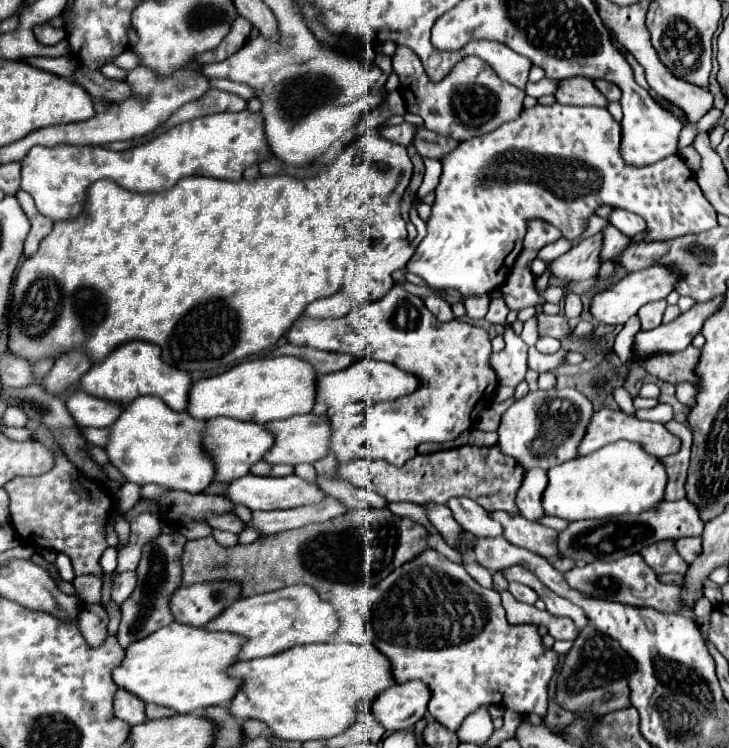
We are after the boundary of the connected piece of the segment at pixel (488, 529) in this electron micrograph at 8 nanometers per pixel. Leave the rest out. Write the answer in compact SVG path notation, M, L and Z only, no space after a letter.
M469 498L449 500L447 504L455 516L455 520L463 526L465 532L473 534L475 538L497 538L503 536L503 528L499 522L491 518L491 514L481 508L477 502Z

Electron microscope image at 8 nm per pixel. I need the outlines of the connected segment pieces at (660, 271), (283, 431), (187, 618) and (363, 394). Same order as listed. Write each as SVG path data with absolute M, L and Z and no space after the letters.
M651 266L651 268L641 270L641 272L627 274L625 278L621 278L619 282L609 286L607 290L593 294L589 312L591 312L591 316L595 320L599 320L603 324L613 324L613 326L625 324L631 316L637 314L637 310L643 304L655 302L655 300L663 300L673 290L675 282L677 282L677 272L673 268L665 268L665 266Z
M301 414L301 416L291 416L291 418L279 420L279 422L267 422L265 428L275 438L273 448L263 456L263 460L269 462L269 464L291 464L291 466L297 466L297 464L303 464L303 462L313 464L315 460L323 458L329 450L331 426L329 426L327 416Z
M193 584L189 588L177 588L171 594L169 608L179 624L205 626L213 616L223 612L237 598L237 584Z
M363 358L355 360L349 368L333 372L333 374L323 374L317 378L317 400L325 402L329 408L335 412L341 412L345 404L351 402L381 402L381 400L395 400L399 396L405 396L417 388L417 378L399 370L393 364L379 362L373 358Z

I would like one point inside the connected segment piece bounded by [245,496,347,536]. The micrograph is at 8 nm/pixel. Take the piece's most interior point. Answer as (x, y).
(275, 521)

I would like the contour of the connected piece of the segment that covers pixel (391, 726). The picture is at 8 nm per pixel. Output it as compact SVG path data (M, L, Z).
M405 682L395 684L383 690L367 708L361 708L361 720L367 720L373 716L377 722L383 724L387 732L397 732L411 728L415 722L419 722L425 716L429 702L429 690L425 684Z

